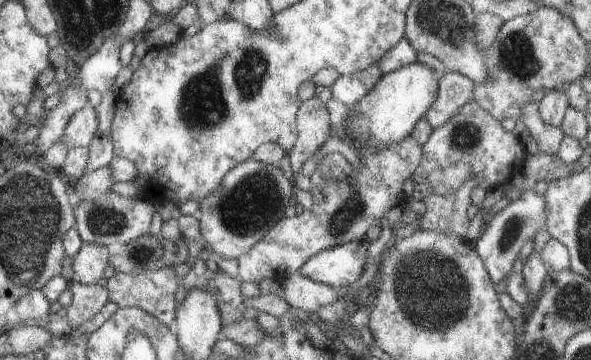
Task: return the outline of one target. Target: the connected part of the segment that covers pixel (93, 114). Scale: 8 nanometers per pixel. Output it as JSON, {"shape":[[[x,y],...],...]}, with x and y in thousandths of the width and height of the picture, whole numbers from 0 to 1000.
{"shape":[[[146,292],[122,319],[107,369],[108,397],[120,414],[151,406],[162,381],[166,350],[166,308],[154,292]]]}

